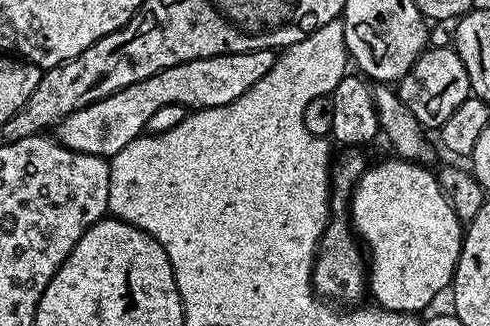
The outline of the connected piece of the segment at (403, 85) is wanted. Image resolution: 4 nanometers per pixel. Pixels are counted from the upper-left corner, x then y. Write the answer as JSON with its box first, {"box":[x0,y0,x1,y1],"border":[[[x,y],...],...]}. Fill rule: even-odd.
{"box":[396,47,471,130],"border":[[[453,47],[446,49],[427,48],[416,59],[416,63],[406,72],[396,85],[398,97],[416,115],[416,119],[427,130],[441,130],[442,124],[464,103],[464,99],[471,97],[468,71],[464,71],[464,63]]]}

